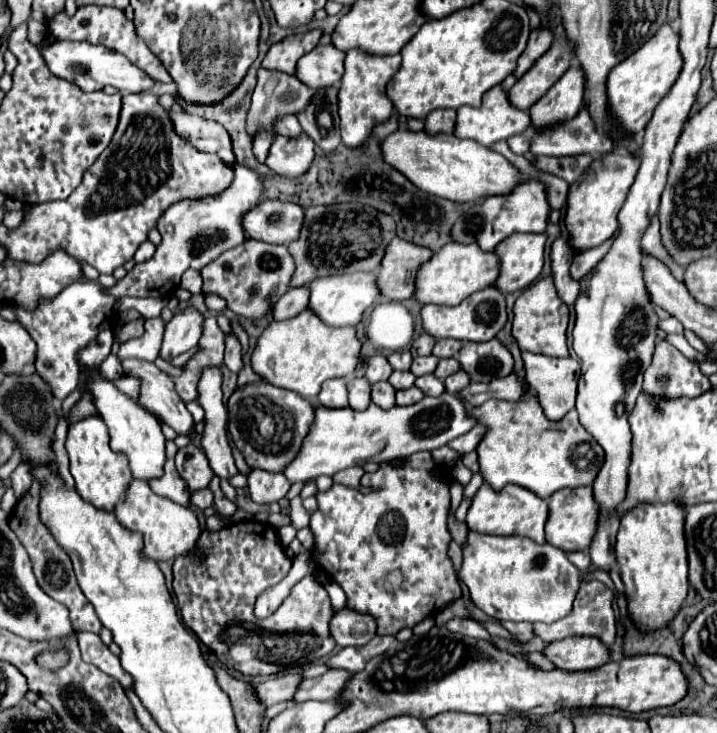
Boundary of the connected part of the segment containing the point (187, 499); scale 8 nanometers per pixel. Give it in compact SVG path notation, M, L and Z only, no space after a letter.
M173 460L165 462L165 474L157 480L157 482L149 482L149 486L153 488L155 494L165 496L181 506L189 506L191 504L191 494L189 488L185 486L183 478L177 474Z

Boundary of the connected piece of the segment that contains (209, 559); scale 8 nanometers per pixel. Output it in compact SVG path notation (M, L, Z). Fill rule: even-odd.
M255 520L237 522L217 532L205 528L201 534L205 558L177 558L173 564L173 592L183 622L217 654L219 662L245 676L267 676L281 670L287 672L287 668L299 668L303 662L313 664L325 660L335 648L329 632L333 606L325 586L313 574L307 574L293 586L289 600L279 606L273 618L255 618L255 598L285 578L291 568L291 560L275 534L277 530L273 526Z

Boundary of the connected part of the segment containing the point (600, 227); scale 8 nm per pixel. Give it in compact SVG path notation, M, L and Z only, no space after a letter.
M613 150L611 154L605 154L601 160L595 160L589 166L589 172L585 172L583 178L579 178L579 182L575 182L569 188L565 226L569 232L567 244L575 254L597 248L615 234L617 210L621 210L625 202L625 194L629 192L629 186L633 184L633 178L637 174L637 166L639 156L625 154L625 150Z

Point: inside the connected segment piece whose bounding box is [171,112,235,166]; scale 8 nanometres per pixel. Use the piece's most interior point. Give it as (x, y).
(206, 135)

